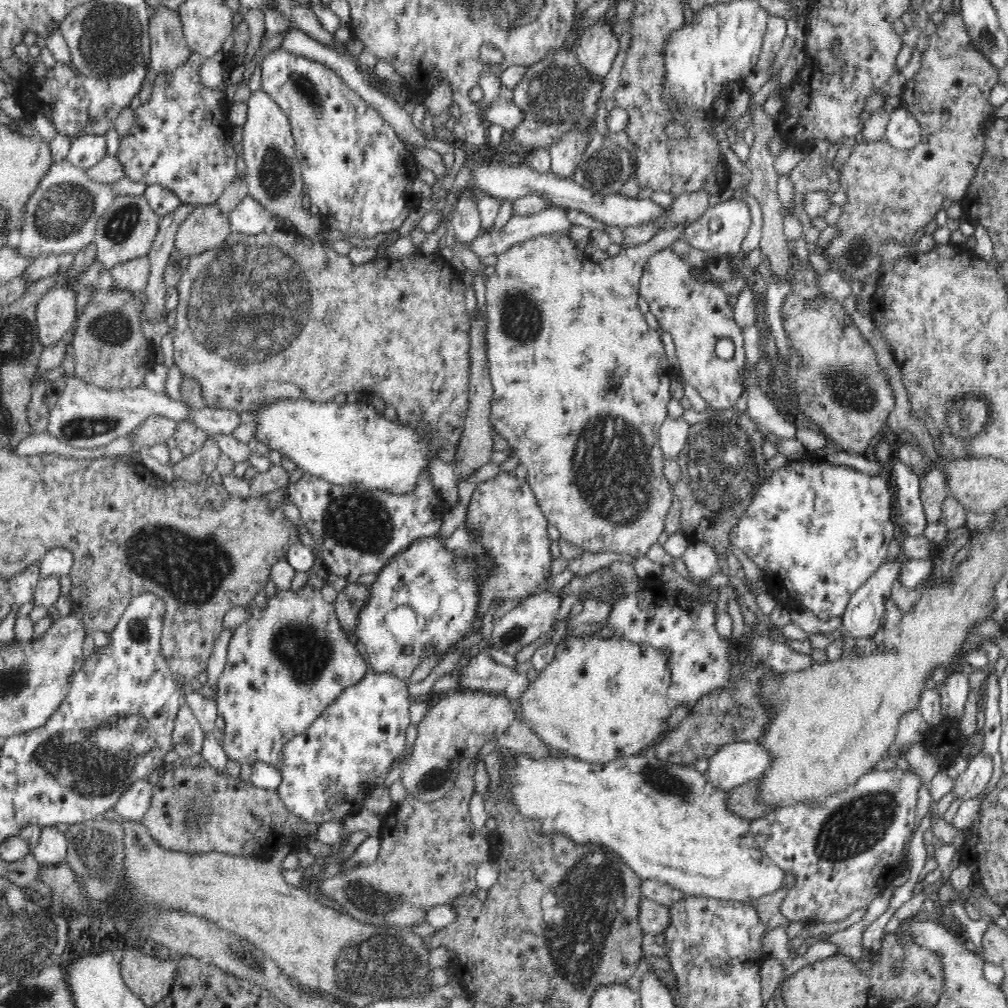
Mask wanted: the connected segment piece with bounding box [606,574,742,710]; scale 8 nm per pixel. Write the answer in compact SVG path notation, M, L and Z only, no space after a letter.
M634 574L634 589L625 591L612 606L606 626L616 629L612 637L627 641L648 643L657 649L668 651L673 690L671 704L677 707L687 704L689 710L702 696L725 687L734 677L739 677L742 665L729 662L732 640L722 639L714 627L719 602L698 600L698 596L677 592L665 587L659 578L640 579Z

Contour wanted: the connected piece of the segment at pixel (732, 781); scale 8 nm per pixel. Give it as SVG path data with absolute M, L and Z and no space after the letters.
M740 741L723 744L708 759L711 783L731 790L761 778L772 764L772 753L759 741Z

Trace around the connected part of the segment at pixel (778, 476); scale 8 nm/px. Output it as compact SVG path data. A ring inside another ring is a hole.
M788 462L774 474L770 474L765 478L764 484L760 485L760 490L756 492L756 496L752 499L749 507L739 518L739 522L732 528L732 544L736 545L740 550L748 555L757 566L762 570L766 577L766 584L771 589L774 597L783 607L790 602L802 604L804 608L810 610L812 614L821 621L829 620L832 617L841 617L847 608L850 597L867 583L867 580L879 570L880 564L886 559L888 546L894 538L896 525L892 523L892 494L884 476L868 476L864 472L858 472L854 468L846 466L834 466L834 464L802 464L802 462Z

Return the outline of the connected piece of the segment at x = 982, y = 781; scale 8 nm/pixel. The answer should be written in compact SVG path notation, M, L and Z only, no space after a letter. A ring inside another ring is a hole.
M980 753L976 758L969 758L966 770L954 780L954 799L960 798L962 802L982 793L992 778L992 770L994 762L990 755Z

